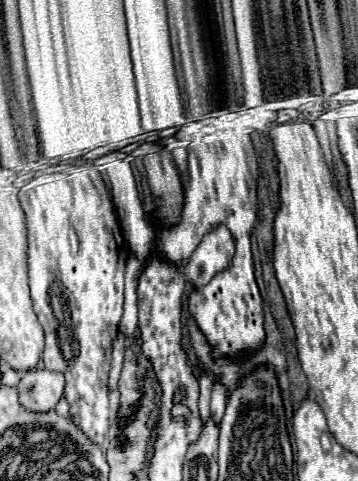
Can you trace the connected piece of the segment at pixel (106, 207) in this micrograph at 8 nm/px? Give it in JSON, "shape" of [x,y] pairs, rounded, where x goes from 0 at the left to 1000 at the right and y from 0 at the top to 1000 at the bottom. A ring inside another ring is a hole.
{"shape":[[[257,341],[212,345],[179,374],[56,395],[56,428],[78,482],[78,582],[95,649],[128,690],[117,748],[128,769],[173,773],[184,786],[179,827],[196,840],[201,877],[274,927],[307,890],[302,769],[313,707],[324,703],[346,636],[346,549],[358,507],[335,482],[330,453],[279,358]]]}

